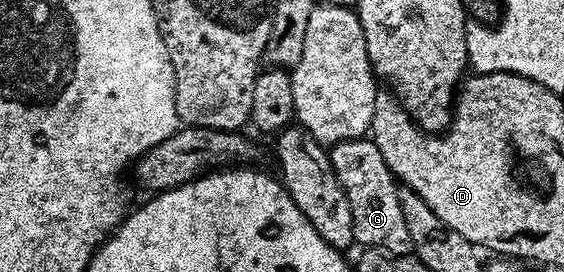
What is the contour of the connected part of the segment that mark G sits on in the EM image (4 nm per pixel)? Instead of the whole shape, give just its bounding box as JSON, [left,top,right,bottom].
[328,137,412,254]

